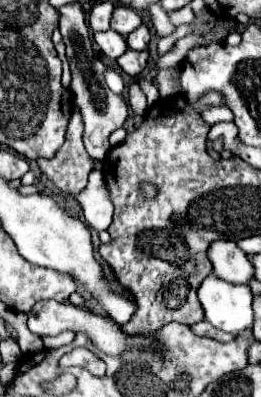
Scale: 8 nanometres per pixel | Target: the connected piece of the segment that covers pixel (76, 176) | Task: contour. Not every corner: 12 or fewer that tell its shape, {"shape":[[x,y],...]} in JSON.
{"shape":[[75,111],[67,141],[53,159],[37,159],[67,209],[77,211],[95,161],[83,145],[81,113]]}

